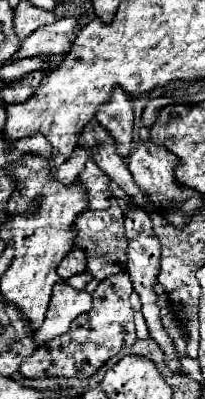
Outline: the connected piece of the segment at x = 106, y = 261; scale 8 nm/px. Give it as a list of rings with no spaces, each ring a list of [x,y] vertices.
[[[111,197],[109,203],[111,203],[111,207],[105,211],[83,211],[81,215],[77,215],[77,221],[73,225],[75,247],[81,247],[87,257],[85,273],[89,273],[97,281],[103,281],[105,277],[123,271],[125,263],[127,263],[127,259],[125,259],[127,237],[125,237],[125,229],[123,229],[123,209],[119,207],[121,201]]]

